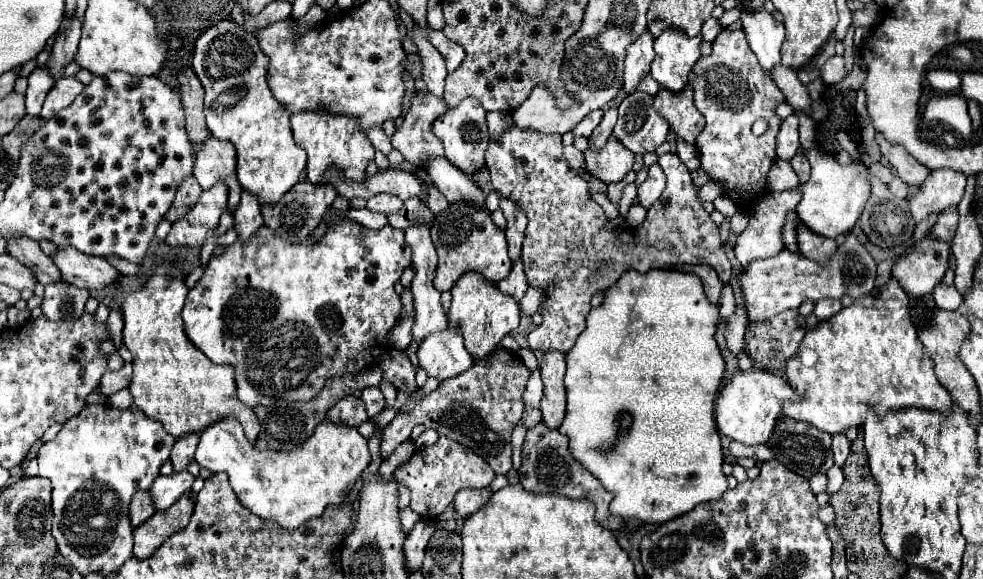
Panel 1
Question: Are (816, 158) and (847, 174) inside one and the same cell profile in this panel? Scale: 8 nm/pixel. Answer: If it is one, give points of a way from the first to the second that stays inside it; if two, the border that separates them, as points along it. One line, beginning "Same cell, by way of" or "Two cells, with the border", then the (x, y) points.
Same cell, by way of (831, 175)

